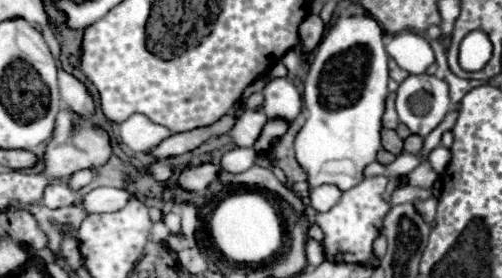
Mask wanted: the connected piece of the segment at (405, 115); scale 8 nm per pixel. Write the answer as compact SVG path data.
M409 75L397 89L397 115L411 133L425 137L449 111L449 85L435 75Z

